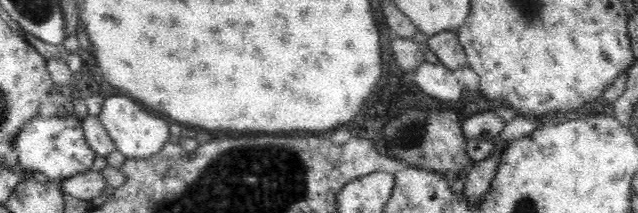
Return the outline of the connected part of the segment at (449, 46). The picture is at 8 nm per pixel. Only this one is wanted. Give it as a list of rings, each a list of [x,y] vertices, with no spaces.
[[[450,31],[440,32],[440,34],[430,36],[427,44],[428,49],[450,71],[457,71],[468,66],[465,49],[459,42],[457,33]]]

